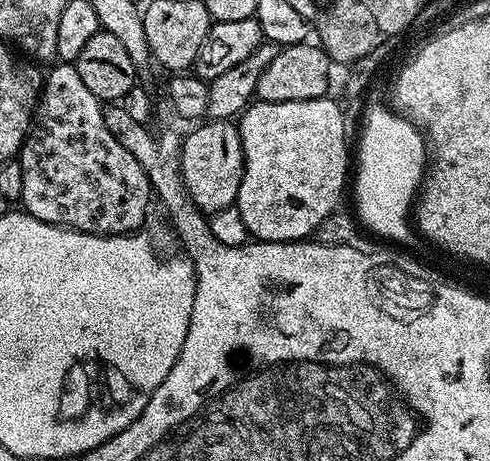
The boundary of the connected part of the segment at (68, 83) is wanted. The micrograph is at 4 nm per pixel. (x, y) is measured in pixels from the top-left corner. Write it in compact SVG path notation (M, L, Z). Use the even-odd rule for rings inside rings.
M55 64L48 70L51 71L48 74L46 71L42 79L39 96L35 103L35 113L31 115L31 127L27 129L27 135L23 137L23 146L17 155L17 160L21 164L22 209L45 224L66 226L68 230L80 230L83 234L133 234L142 231L143 221L147 218L147 205L153 202L151 185L145 168L141 168L141 164L137 164L137 156L133 156L133 152L129 152L129 148L120 144L113 136L113 132L105 128L104 103L100 102L97 96L93 96L89 88L85 88L81 76L77 76L77 68L73 64Z

